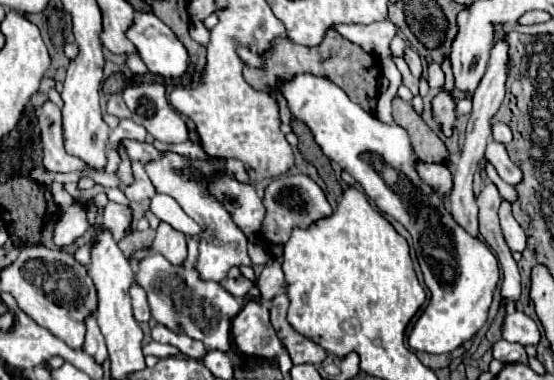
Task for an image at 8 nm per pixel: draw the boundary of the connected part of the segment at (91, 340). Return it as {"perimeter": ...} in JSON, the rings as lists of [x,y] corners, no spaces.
{"perimeter":[[[90,313],[90,315],[86,317],[84,325],[86,325],[86,339],[84,339],[84,347],[82,347],[82,349],[84,349],[88,355],[92,355],[98,363],[104,363],[104,359],[108,357],[108,353],[106,353],[104,335],[102,335],[102,331],[100,331],[96,319],[94,319],[94,313]]]}

